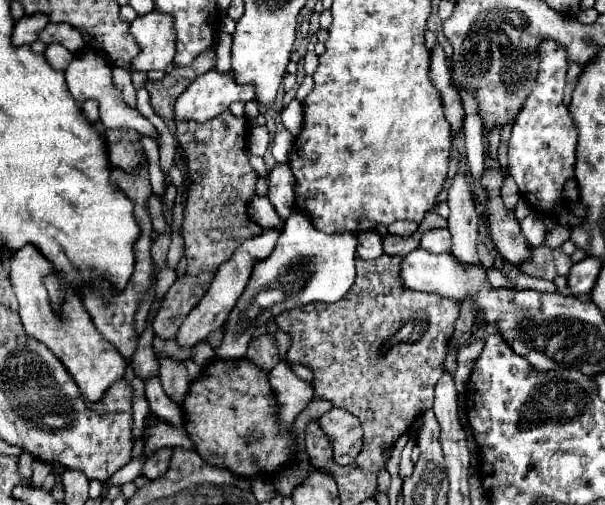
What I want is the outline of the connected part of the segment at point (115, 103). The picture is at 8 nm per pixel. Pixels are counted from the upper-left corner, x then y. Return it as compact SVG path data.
M92 49L88 51L82 51L80 55L74 55L72 63L68 65L66 69L66 81L68 81L68 89L72 93L72 97L82 103L86 99L98 99L100 103L100 119L104 123L106 129L120 129L120 127L130 127L130 129L136 129L140 131L142 135L146 137L152 137L158 141L158 131L154 129L154 125L142 117L136 109L130 109L124 99L122 99L122 93L114 87L114 81L112 81L112 67L110 67L110 61L106 59L106 55L102 53L96 53Z

